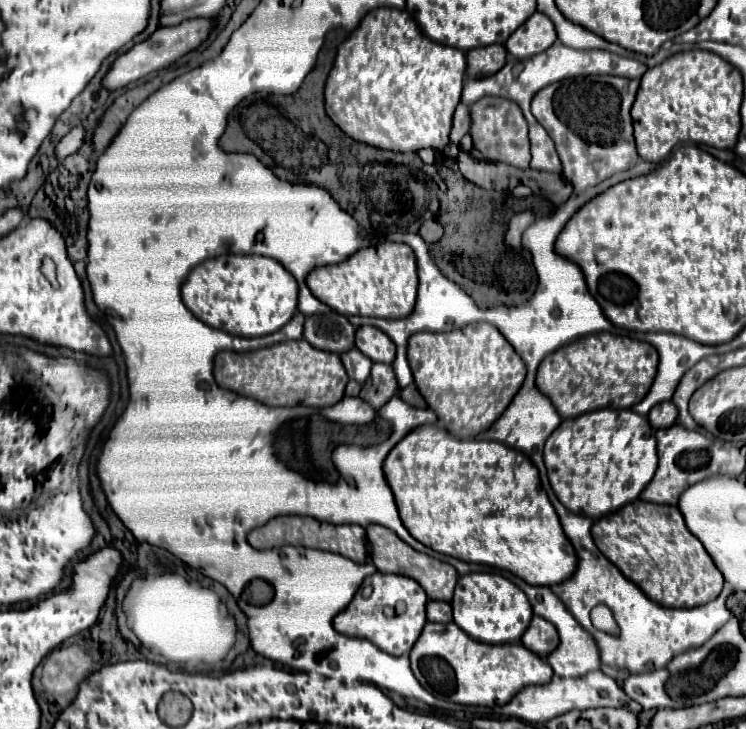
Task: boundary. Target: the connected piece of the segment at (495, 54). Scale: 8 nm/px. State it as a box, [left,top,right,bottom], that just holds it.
[466,45,506,77]

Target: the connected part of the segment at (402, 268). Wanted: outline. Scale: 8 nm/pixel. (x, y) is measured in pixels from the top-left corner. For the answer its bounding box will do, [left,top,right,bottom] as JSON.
[306,241,418,319]

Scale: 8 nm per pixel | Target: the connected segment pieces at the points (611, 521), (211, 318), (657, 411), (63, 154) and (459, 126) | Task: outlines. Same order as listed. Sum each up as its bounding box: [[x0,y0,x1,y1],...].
[[592,499,724,607],[182,255,298,337],[648,401,678,429],[56,127,84,159],[450,105,468,143]]

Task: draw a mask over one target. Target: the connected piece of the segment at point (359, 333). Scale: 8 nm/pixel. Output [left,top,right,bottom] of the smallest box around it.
[356,325,396,363]

